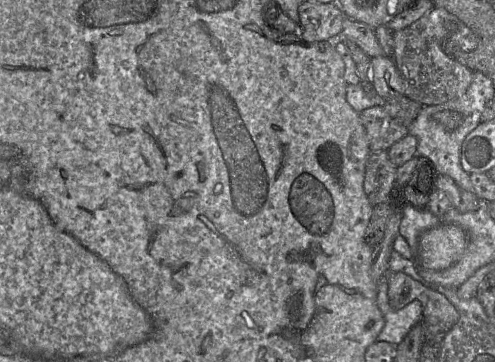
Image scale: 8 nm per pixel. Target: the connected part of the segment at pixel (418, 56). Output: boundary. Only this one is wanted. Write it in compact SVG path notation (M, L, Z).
M434 7L406 28L394 31L392 60L406 81L406 95L422 106L439 105L462 96L470 86L474 71L451 58L442 48L446 39L456 41L466 51L475 50L479 36L454 14Z

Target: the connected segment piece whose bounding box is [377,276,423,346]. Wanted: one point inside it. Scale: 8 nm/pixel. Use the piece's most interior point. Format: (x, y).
(398, 323)

